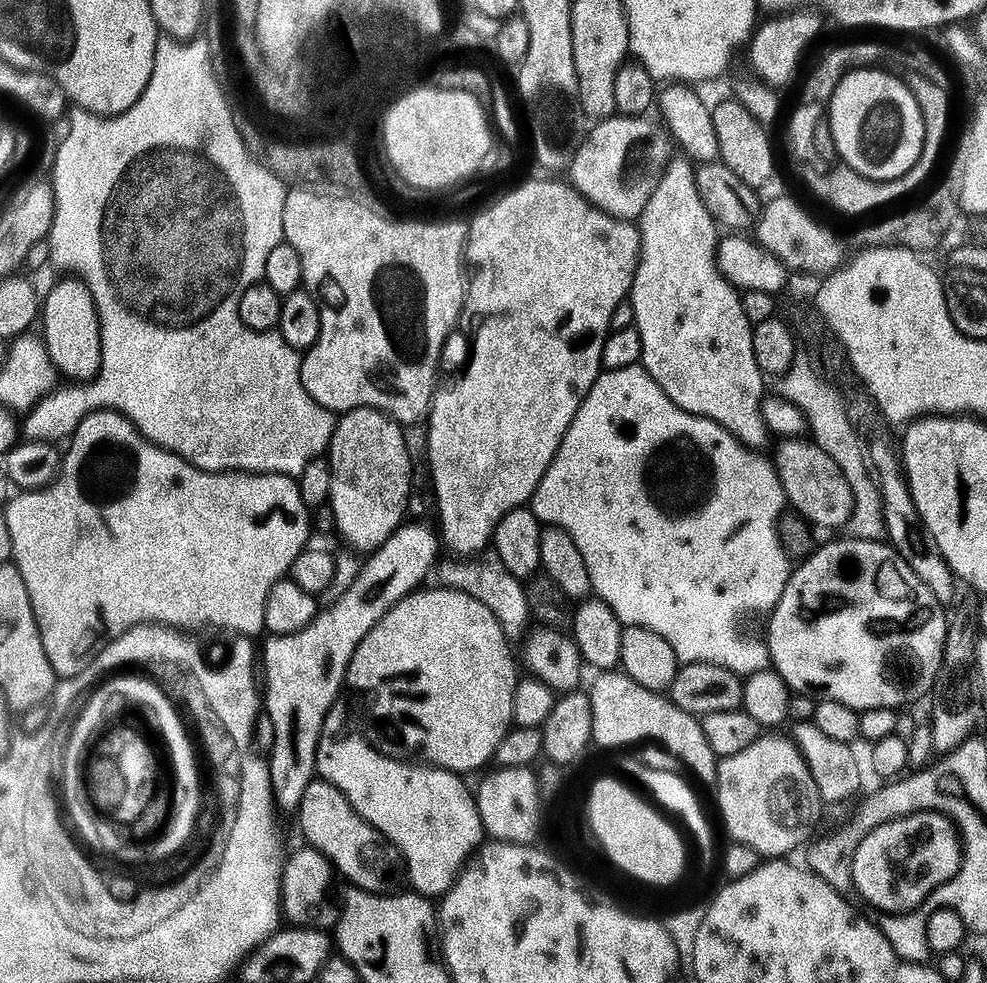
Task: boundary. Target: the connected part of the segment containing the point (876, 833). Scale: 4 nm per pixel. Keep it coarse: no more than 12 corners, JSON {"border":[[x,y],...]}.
{"border":[[938,812],[880,823],[851,880],[875,911],[910,912],[960,869]]}

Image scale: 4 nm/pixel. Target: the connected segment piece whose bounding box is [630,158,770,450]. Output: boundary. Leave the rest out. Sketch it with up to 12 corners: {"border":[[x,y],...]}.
{"border":[[693,161],[638,218],[642,367],[749,448],[770,433]]}

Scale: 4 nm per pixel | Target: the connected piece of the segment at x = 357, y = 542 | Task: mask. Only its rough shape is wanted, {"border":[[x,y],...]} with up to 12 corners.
{"border":[[379,408],[336,421],[335,531],[371,554],[400,527],[414,460]]}

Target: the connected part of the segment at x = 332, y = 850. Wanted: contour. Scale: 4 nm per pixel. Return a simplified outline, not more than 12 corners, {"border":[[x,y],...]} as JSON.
{"border":[[333,784],[300,799],[303,843],[363,892],[401,887],[400,851]]}

